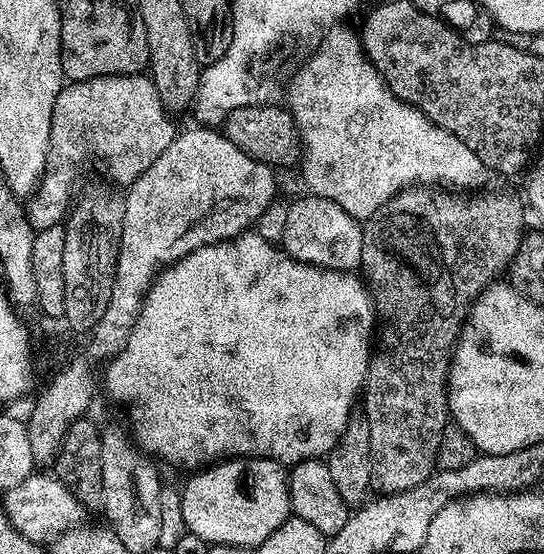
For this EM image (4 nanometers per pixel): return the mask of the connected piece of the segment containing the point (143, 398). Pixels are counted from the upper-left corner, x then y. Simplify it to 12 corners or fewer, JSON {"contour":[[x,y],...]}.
{"contour":[[259,232],[152,278],[108,393],[157,462],[327,458],[352,271]]}

